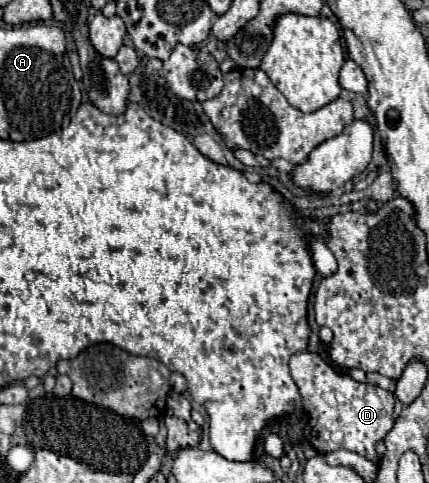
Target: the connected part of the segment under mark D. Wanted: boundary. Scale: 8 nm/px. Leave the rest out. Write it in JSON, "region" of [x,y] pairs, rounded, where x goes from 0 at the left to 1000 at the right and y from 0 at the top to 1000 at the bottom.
{"region":[[[704,727],[676,739],[676,776],[699,805],[704,839],[732,876],[732,892],[741,896],[723,905],[723,921],[751,942],[811,930],[881,963],[886,942],[876,921],[918,880],[918,814],[876,797],[834,793],[816,776],[779,768],[746,735],[723,727]]]}

